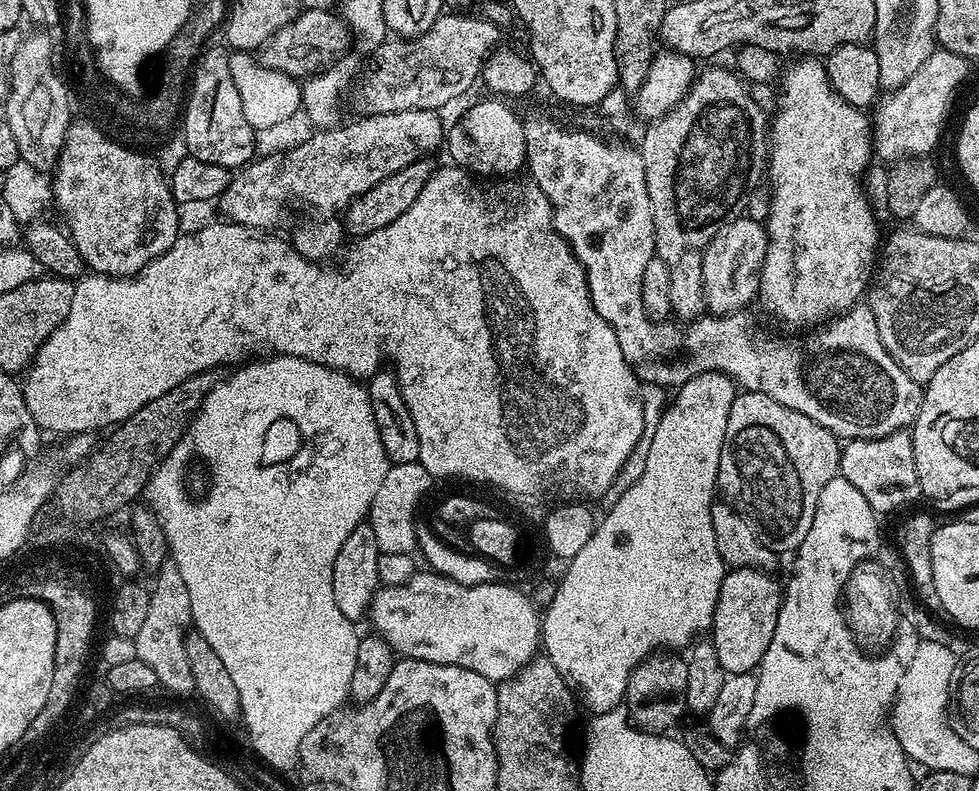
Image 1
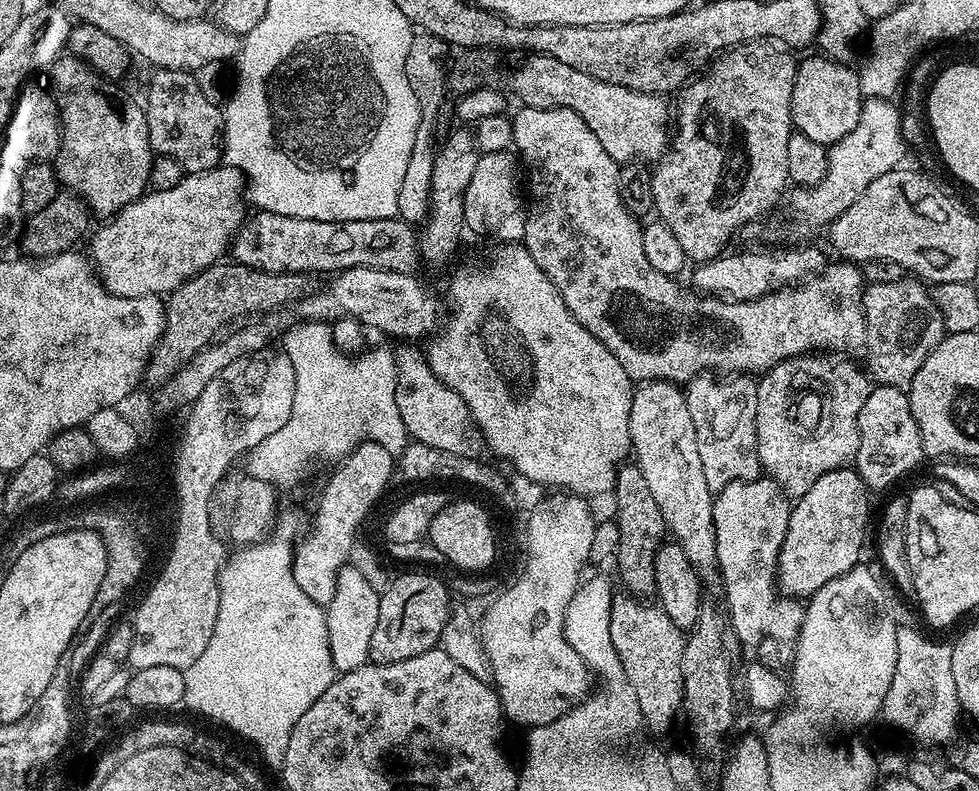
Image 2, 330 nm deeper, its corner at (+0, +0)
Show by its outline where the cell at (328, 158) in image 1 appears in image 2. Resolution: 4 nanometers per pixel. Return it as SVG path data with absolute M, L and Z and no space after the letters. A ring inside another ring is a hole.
M227 166L211 168L209 172L194 172L185 175L184 180L178 182L178 186L174 186L174 190L145 193L131 203L130 206L124 207L116 217L107 219L103 223L105 225L95 234L92 240L92 252L90 251L90 256L101 283L108 292L118 297L162 296L171 293L178 285L184 283L185 280L189 280L190 277L196 276L204 268L209 268L212 264L217 263L223 257L220 256L223 252L225 255L229 251L232 241L236 239L236 233L239 232L240 227L244 225L246 219L244 204L246 205L246 177L238 169Z

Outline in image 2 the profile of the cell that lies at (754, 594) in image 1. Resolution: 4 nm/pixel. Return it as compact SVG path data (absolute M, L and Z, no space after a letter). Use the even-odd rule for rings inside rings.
M845 466L822 474L808 493L795 501L788 515L788 529L780 544L780 555L776 557L778 588L785 597L811 597L827 584L839 581L839 576L847 577L851 569L861 563L860 551L864 548L864 531L868 528L868 496L870 492L864 487L864 479Z

